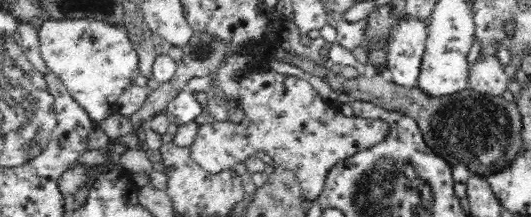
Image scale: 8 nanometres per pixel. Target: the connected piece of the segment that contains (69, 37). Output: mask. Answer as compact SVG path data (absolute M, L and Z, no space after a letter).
M47 19L38 30L40 55L69 94L94 122L117 112L116 100L139 76L137 51L123 24L113 26L99 19Z

